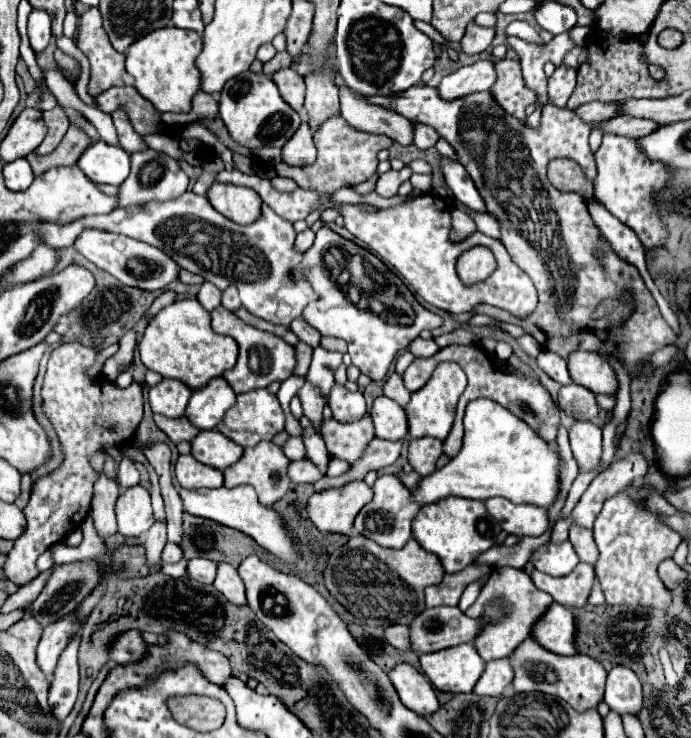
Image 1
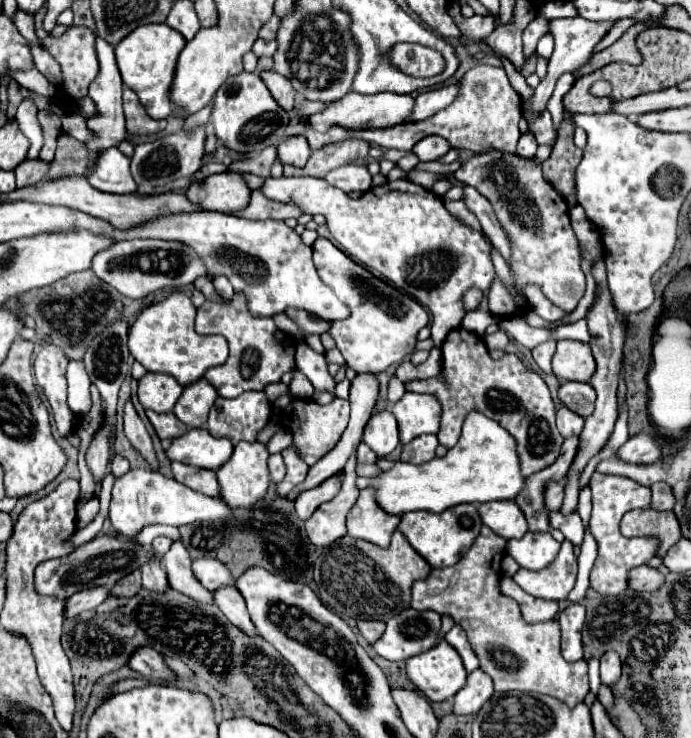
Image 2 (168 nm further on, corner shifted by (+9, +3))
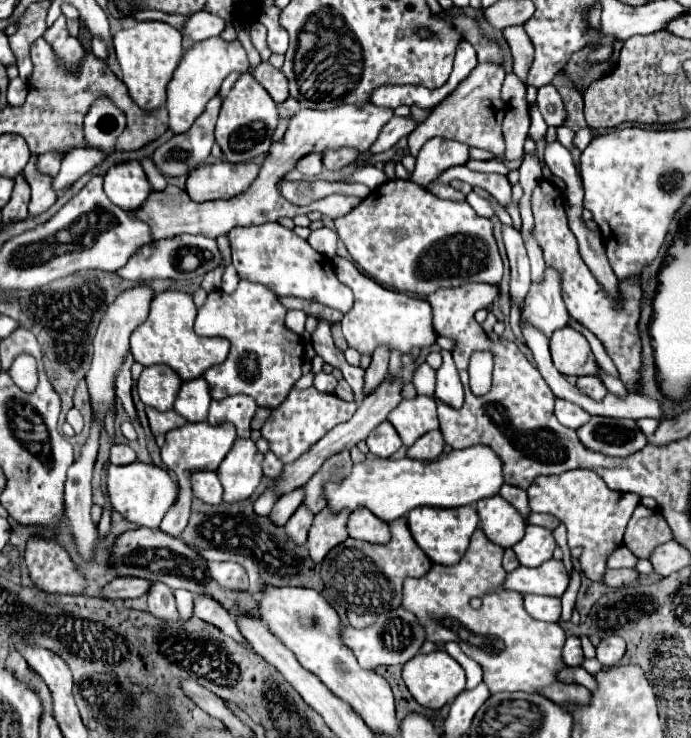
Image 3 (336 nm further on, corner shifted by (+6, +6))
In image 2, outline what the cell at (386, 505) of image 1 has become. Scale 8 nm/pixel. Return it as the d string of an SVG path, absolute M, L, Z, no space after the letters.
M363 490L355 506L347 514L349 536L373 542L381 548L389 546L391 534L397 530L397 524L399 518L391 518L391 514L383 514L383 510L375 506L375 498L371 498L371 490Z

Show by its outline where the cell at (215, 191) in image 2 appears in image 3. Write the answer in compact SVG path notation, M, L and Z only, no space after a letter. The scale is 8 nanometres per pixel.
M218 161L212 165L202 165L190 173L186 181L186 193L198 203L230 199L246 191L258 171L260 167L254 163L234 165L228 161Z

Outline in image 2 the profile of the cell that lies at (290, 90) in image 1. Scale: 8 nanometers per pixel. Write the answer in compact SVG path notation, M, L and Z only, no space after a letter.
M267 70L267 72L261 72L259 78L265 82L265 86L269 88L271 96L275 98L275 102L283 108L283 110L291 110L293 104L295 104L295 90L291 86L291 82L287 82L287 78L283 78L281 74L273 72L273 70Z

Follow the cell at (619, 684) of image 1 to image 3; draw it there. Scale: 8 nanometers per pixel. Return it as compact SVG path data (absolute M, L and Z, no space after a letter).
M606 637L596 647L596 659L604 667L614 667L624 657L624 651L626 651L626 643L620 637Z

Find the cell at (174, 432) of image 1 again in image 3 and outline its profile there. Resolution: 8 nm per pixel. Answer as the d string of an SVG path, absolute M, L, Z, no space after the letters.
M146 407L146 415L154 435L166 435L174 427L182 427L186 423L186 419L182 419L182 415L178 415L174 409L162 413L162 411L156 411L154 407Z

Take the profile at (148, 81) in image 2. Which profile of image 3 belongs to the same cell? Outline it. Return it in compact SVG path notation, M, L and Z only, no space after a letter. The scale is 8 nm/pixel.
M142 21L132 29L120 29L114 35L114 49L120 61L122 81L126 83L136 105L144 111L156 111L162 107L166 103L166 83L182 57L182 33L162 21Z

